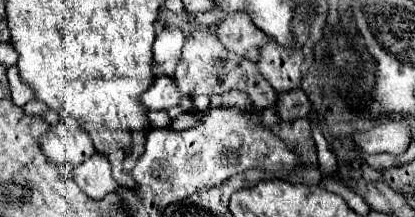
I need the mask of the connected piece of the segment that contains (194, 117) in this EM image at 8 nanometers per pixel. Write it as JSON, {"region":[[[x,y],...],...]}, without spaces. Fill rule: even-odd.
{"region":[[[185,112],[179,117],[174,119],[171,124],[171,128],[174,131],[182,131],[194,127],[201,121],[201,117],[205,114],[204,112]]]}

